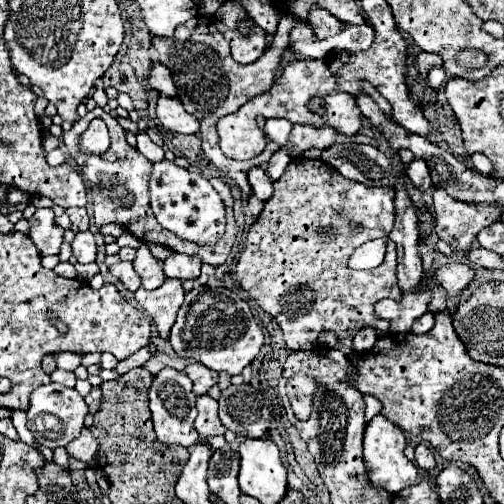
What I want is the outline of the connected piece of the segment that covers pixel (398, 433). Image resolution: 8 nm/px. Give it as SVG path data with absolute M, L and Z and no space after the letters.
M376 415L364 431L364 467L372 487L386 489L390 495L396 495L400 489L410 487L418 479L418 467L404 455L406 437L400 427L388 421L384 415Z

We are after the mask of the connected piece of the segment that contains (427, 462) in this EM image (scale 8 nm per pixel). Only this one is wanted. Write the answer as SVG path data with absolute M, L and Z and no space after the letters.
M422 443L416 447L416 465L420 465L420 467L426 469L426 471L434 469L434 455L432 455L432 451L430 451L426 445L422 445Z

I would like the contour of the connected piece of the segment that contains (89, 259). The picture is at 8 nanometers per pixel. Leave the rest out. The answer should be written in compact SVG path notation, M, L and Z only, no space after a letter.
M90 231L76 233L72 241L72 251L78 263L94 263L96 261L96 241Z

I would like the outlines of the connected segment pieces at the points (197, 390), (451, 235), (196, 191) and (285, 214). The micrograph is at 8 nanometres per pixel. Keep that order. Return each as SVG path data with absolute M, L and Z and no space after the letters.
M190 363L184 369L184 373L194 383L194 395L206 395L208 389L218 383L218 373L214 373L212 369L206 369L204 365L198 365L198 363Z
M444 189L434 193L432 207L438 237L460 253L468 253L480 229L492 225L500 217L500 209L494 205L466 205L448 197Z
M168 159L154 163L150 177L150 205L158 223L182 239L206 245L218 241L218 237L222 237L224 233L224 203L214 187L208 183L208 179L198 173L190 175L190 171L174 165Z
M298 159L298 161L290 161L290 165L286 167L284 175L282 175L278 181L274 181L272 185L274 185L274 195L266 201L266 205L264 205L266 209L262 209L260 217L256 219L256 223L254 223L254 225L250 227L250 231L248 231L248 239L246 239L244 251L240 253L238 263L236 263L236 277L238 277L240 285L242 285L242 289L244 289L266 313L270 313L270 315L278 321L278 325L280 325L280 329L282 329L282 333L284 333L286 345L288 345L290 349L310 349L312 345L316 345L318 335L320 335L322 331L340 333L340 331L346 331L346 329L362 329L362 327L374 327L374 329L380 329L380 331L388 329L388 327L390 327L390 321L378 319L378 317L374 315L374 305L376 305L376 301L380 301L380 299L384 299L384 297L394 299L394 301L400 301L400 299L402 299L402 293L400 293L400 289L398 289L396 273L394 273L397 260L396 244L394 241L386 241L386 259L384 259L384 263L378 265L376 269L370 269L368 273L366 273L366 271L350 269L350 267L348 267L348 259L350 259L352 251L354 251L356 247L360 247L362 243L372 241L372 239L376 239L376 237L388 239L388 235L390 235L390 231L392 231L392 227L394 227L396 218L394 189L392 189L392 187L366 187L366 185L362 185L362 183L358 183L358 181L344 179L336 169L332 169L330 165L326 165L326 163L320 161L320 159Z

